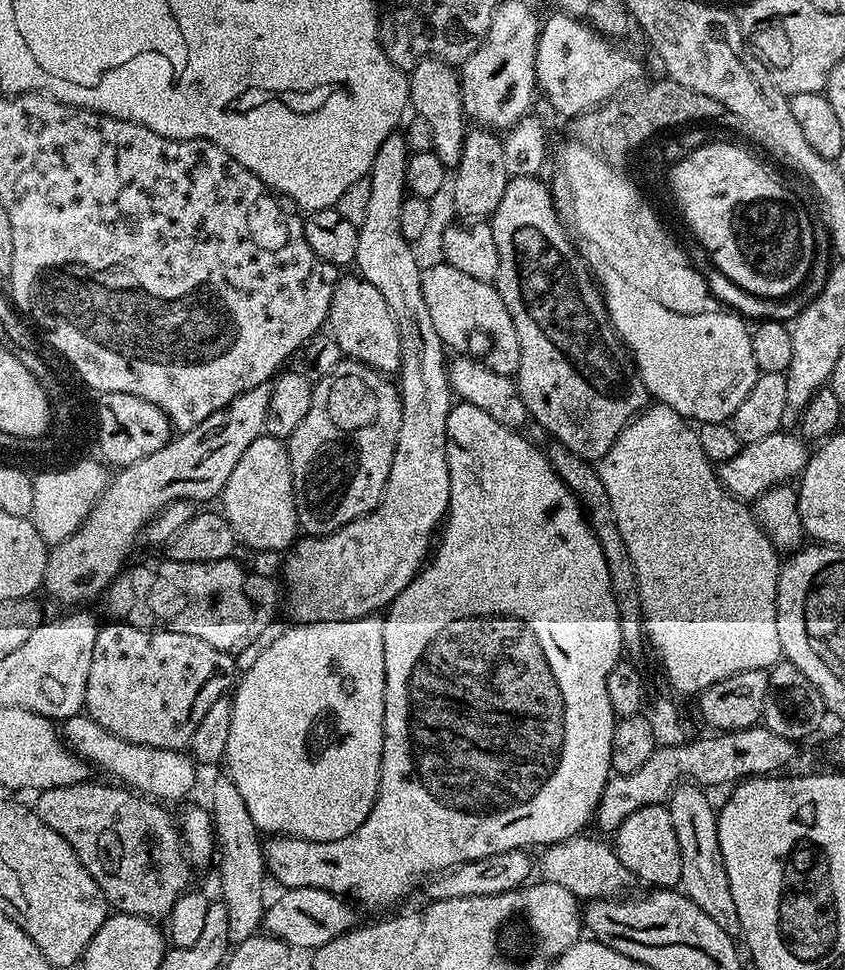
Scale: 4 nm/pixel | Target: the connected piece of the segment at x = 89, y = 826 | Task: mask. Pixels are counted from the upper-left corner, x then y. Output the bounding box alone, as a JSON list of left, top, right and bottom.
[34,782,190,921]

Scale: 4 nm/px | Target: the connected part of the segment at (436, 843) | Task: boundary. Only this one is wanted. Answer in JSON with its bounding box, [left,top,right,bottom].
[264,403,624,908]

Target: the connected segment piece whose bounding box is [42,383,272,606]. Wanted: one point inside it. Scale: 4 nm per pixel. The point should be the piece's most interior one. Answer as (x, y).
(194, 465)

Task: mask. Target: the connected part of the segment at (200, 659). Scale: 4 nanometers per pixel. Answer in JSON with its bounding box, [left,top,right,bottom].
[84,622,238,750]

